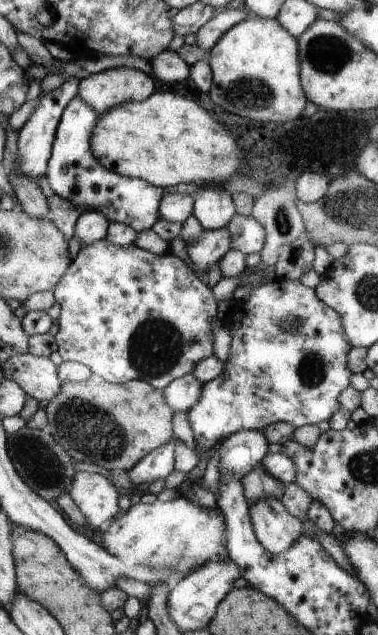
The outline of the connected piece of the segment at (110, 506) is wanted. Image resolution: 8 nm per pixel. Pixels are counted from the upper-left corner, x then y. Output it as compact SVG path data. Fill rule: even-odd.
M79 471L71 484L70 497L79 506L89 526L99 529L119 512L119 492L105 476Z

